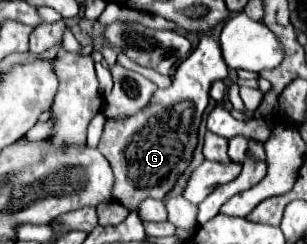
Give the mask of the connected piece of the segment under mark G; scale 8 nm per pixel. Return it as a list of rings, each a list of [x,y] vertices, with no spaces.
[[[203,35],[197,49],[177,67],[171,89],[157,89],[151,105],[125,121],[107,119],[99,151],[111,163],[115,173],[113,195],[117,203],[133,211],[147,197],[165,199],[177,177],[191,163],[209,89],[217,79],[227,79],[227,65],[223,61],[219,41],[211,35]]]

